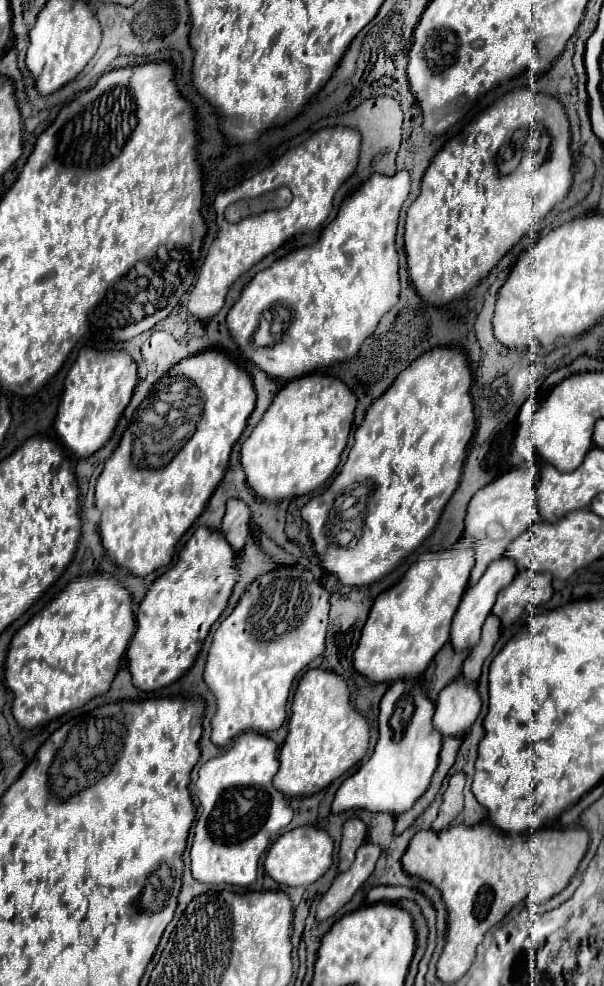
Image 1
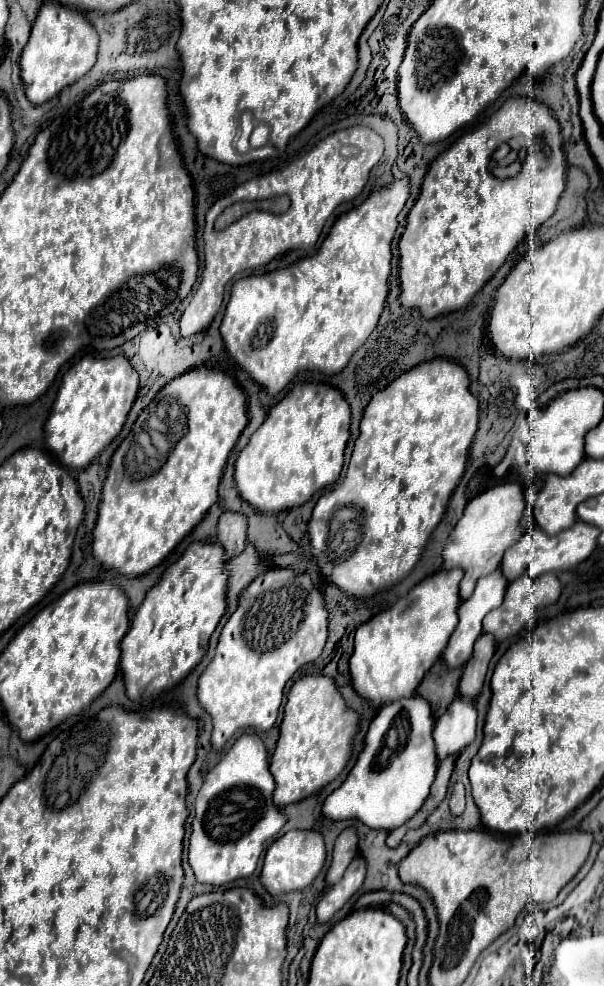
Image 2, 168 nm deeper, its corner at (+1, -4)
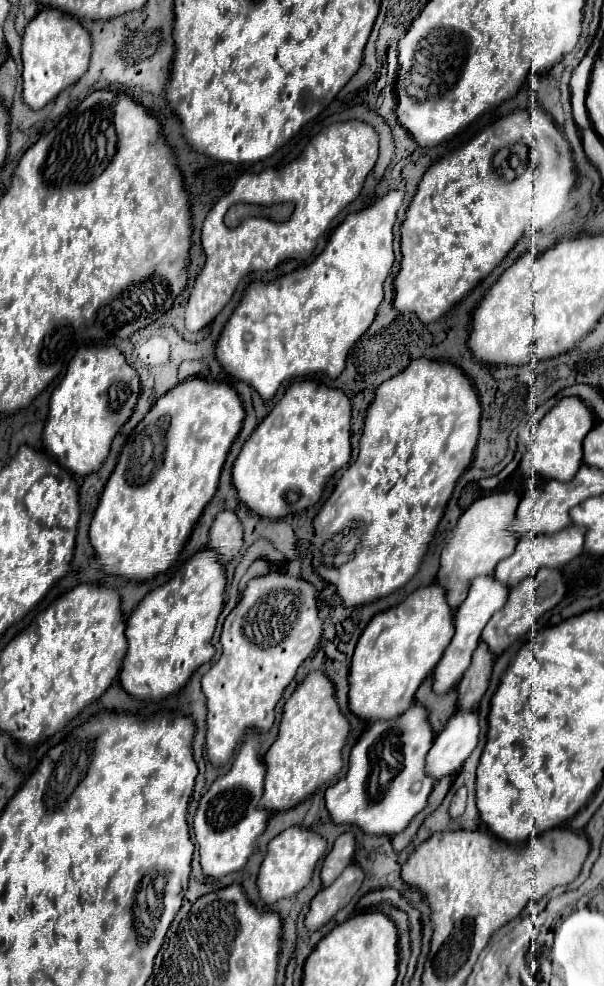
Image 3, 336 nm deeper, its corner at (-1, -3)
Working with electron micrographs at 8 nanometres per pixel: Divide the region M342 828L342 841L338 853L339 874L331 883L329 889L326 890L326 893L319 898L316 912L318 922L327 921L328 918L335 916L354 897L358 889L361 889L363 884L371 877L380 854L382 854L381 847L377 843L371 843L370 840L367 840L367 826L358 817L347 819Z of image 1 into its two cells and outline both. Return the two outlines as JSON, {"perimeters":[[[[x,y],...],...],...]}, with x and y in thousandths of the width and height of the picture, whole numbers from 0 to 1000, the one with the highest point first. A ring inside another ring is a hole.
{"perimeters":[[[[579,829],[566,839],[561,859],[561,884],[575,883],[586,874],[591,861],[608,854],[608,838],[593,829]]],[[[613,852],[591,861],[583,877],[575,883],[561,884],[540,906],[528,911],[523,925],[526,935],[555,929],[586,910],[593,902],[614,889],[629,866],[631,859]]]]}

